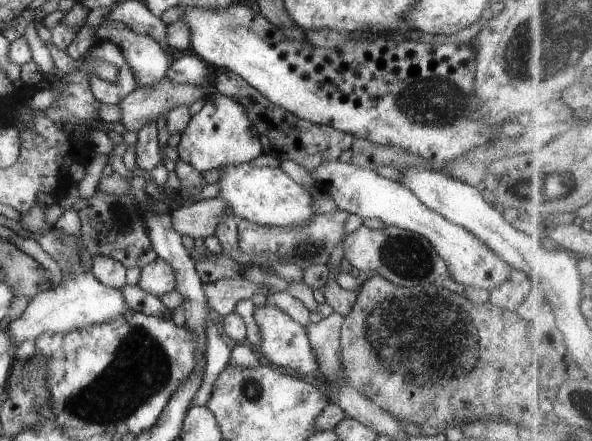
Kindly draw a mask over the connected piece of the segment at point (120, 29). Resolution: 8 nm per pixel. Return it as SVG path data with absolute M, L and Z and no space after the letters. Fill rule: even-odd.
M102 22L95 28L94 38L96 42L114 42L123 50L124 58L136 78L136 88L152 88L170 68L171 60L160 42L148 35L136 34L121 22Z

